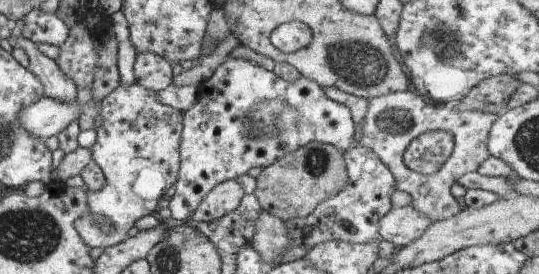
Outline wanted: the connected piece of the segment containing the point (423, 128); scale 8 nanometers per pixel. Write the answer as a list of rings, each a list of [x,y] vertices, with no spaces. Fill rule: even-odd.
[[[411,89],[372,98],[358,134],[360,146],[368,148],[372,154],[380,158],[394,176],[397,189],[411,195],[413,208],[426,214],[434,223],[452,218],[463,210],[452,196],[451,187],[464,174],[477,172],[478,166],[490,157],[486,142],[490,127],[494,125],[497,118],[498,116],[493,113],[478,110],[460,111],[454,109],[452,105],[442,106],[442,103],[433,102],[426,104],[424,99]],[[426,132],[450,132],[454,136],[452,155],[436,174],[430,175],[422,175],[410,170],[403,160],[403,154],[410,146],[410,142]]]

